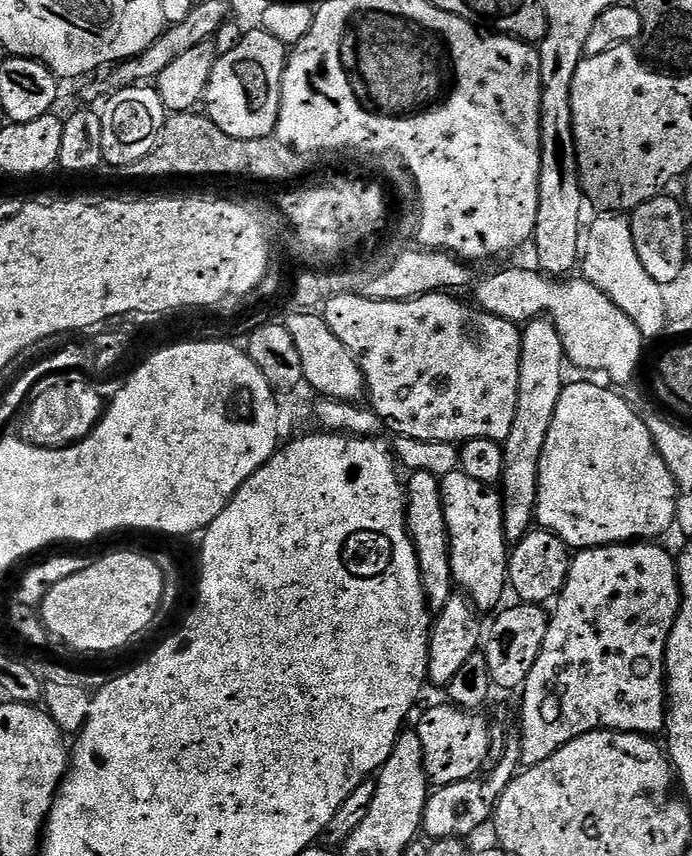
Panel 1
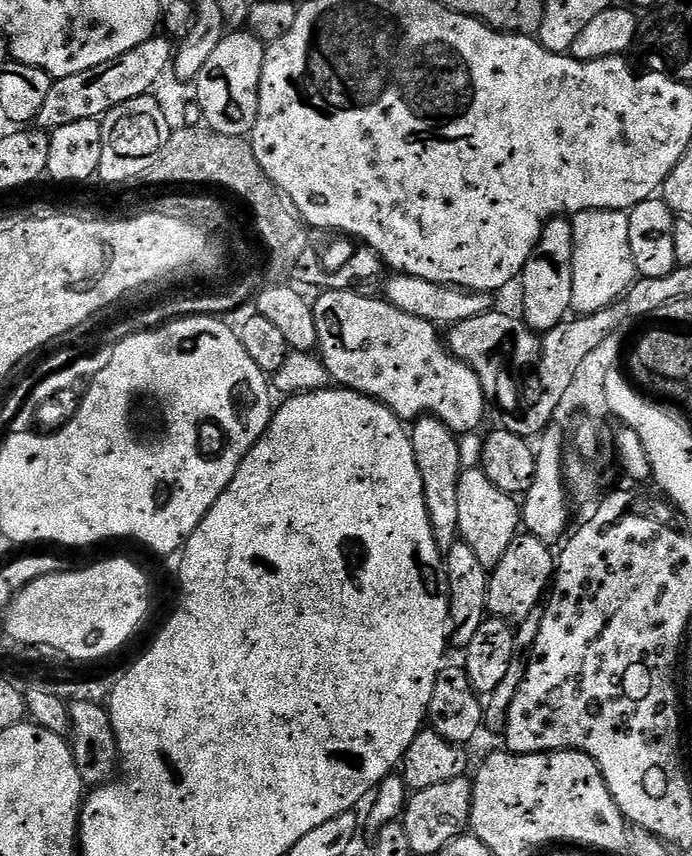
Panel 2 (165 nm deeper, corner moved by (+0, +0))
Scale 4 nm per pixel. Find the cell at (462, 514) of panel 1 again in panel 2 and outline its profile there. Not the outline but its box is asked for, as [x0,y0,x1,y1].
[458,468,522,570]

